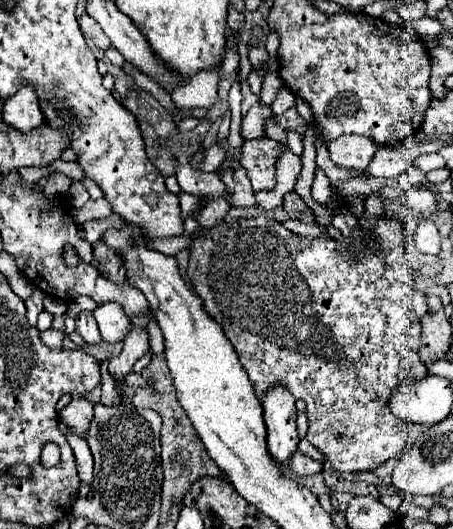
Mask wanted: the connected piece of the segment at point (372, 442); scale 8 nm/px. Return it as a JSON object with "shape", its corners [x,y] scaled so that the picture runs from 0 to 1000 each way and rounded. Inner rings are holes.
{"shape":[[[742,397],[737,412],[733,412],[733,423],[742,423],[737,431],[746,431],[759,446],[768,450],[781,450],[786,461],[764,461],[764,457],[746,457],[746,454],[733,454],[733,450],[720,450],[720,454],[680,454],[680,450],[662,450],[653,446],[649,439],[631,435],[618,420],[600,416],[600,412],[587,412],[587,408],[570,408],[570,412],[539,412],[539,416],[521,416],[521,420],[486,420],[486,427],[468,431],[468,435],[455,435],[450,439],[450,450],[446,446],[428,446],[428,461],[419,469],[419,503],[415,503],[415,522],[424,529],[424,541],[428,541],[428,552],[446,563],[450,571],[450,582],[455,590],[494,620],[499,635],[508,639],[508,647],[517,650],[525,673],[530,673],[530,684],[534,692],[543,696],[547,711],[552,711],[552,722],[561,726],[561,737],[565,737],[565,749],[578,752],[596,733],[605,730],[631,730],[636,741],[653,752],[653,756],[671,756],[675,764],[675,786],[680,786],[680,832],[733,873],[733,881],[746,888],[746,892],[821,892],[830,885],[839,885],[852,870],[879,862],[896,836],[901,836],[901,824],[905,824],[905,805],[892,802],[892,794],[874,794],[874,786],[865,786],[865,779],[857,779],[857,756],[865,752],[865,741],[874,741],[874,726],[883,726],[883,718],[896,718],[896,715],[927,715],[927,711],[940,711],[945,699],[940,692],[932,688],[927,673],[923,673],[923,658],[927,658],[927,605],[923,597],[905,586],[901,571],[896,571],[896,560],[909,552],[914,544],[914,526],[909,526],[909,514],[892,503],[887,495],[887,454],[896,450],[892,442],[892,416],[883,412],[834,412],[826,420],[826,427],[843,427],[843,442],[821,442],[821,435],[812,435],[812,446],[821,450],[843,450],[843,476],[839,480],[826,480],[817,476],[799,457],[804,457],[804,442],[799,442],[799,431],[790,427],[790,416],[781,405],[768,405],[773,397]],[[759,469],[773,469],[777,476],[790,476],[799,484],[795,495],[773,495],[764,491],[759,484]]]}

